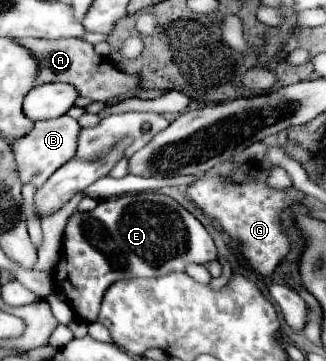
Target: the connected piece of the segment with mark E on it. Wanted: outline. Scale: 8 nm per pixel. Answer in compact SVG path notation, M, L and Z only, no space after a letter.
M127 194L121 198L109 198L101 200L95 210L89 212L75 212L69 216L65 230L63 230L63 248L61 248L61 262L57 264L55 278L63 278L63 282L57 280L59 290L71 302L73 312L79 320L91 324L95 322L99 314L99 304L103 298L103 292L115 282L131 276L163 276L173 270L183 270L187 262L207 264L209 260L217 258L217 250L213 244L213 238L209 236L207 228L185 208L175 204L171 198L161 194Z

